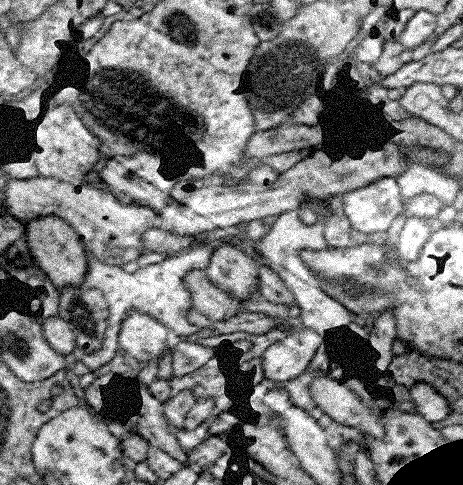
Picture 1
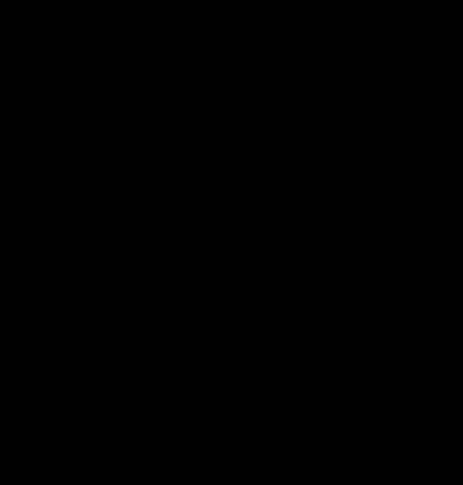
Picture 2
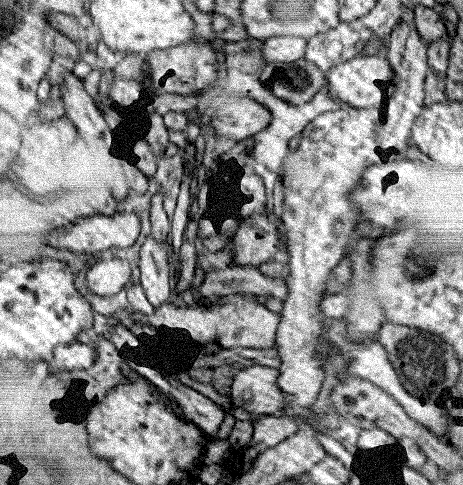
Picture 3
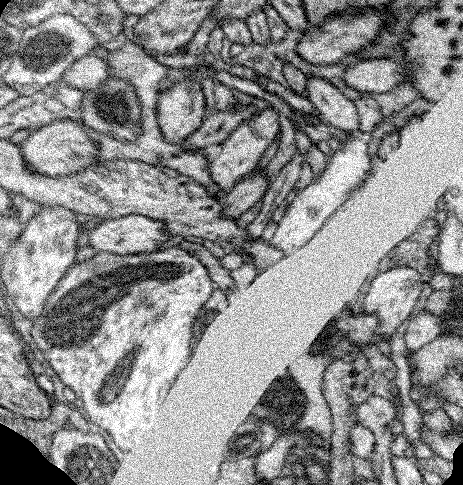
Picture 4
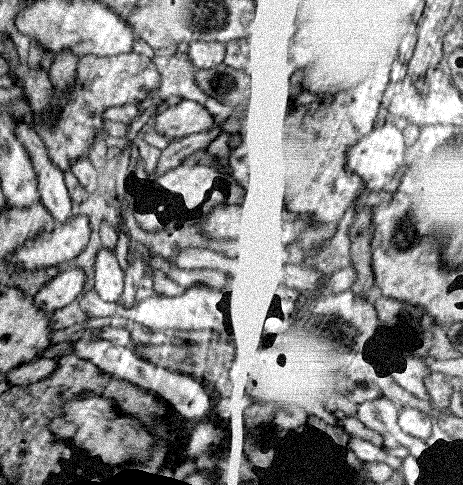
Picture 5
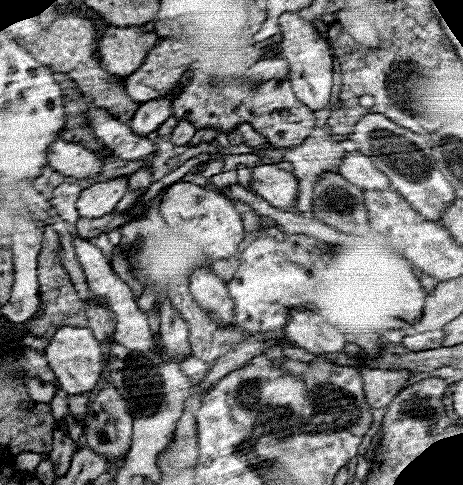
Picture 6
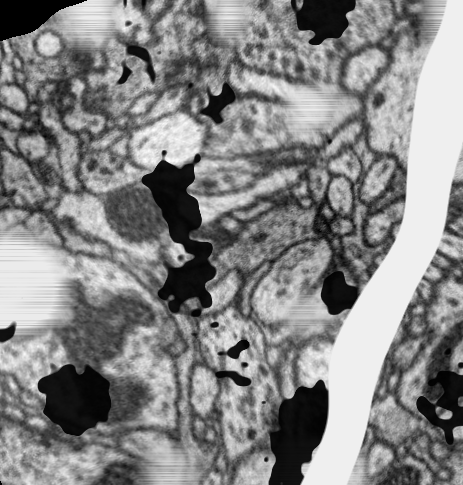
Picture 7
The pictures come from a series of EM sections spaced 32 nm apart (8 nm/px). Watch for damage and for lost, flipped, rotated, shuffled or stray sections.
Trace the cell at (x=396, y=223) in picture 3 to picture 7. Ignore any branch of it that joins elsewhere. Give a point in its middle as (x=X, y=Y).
(x=203, y=384)

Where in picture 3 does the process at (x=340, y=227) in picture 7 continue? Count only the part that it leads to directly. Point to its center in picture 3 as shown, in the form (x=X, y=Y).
(x=160, y=229)

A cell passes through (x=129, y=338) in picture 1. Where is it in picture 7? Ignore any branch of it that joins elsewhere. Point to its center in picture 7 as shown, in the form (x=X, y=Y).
(x=316, y=369)

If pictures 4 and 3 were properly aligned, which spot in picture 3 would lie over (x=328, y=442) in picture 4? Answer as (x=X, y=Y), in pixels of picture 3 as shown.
(x=434, y=433)

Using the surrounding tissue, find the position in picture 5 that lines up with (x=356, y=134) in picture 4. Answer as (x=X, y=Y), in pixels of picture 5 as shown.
(x=119, y=303)

